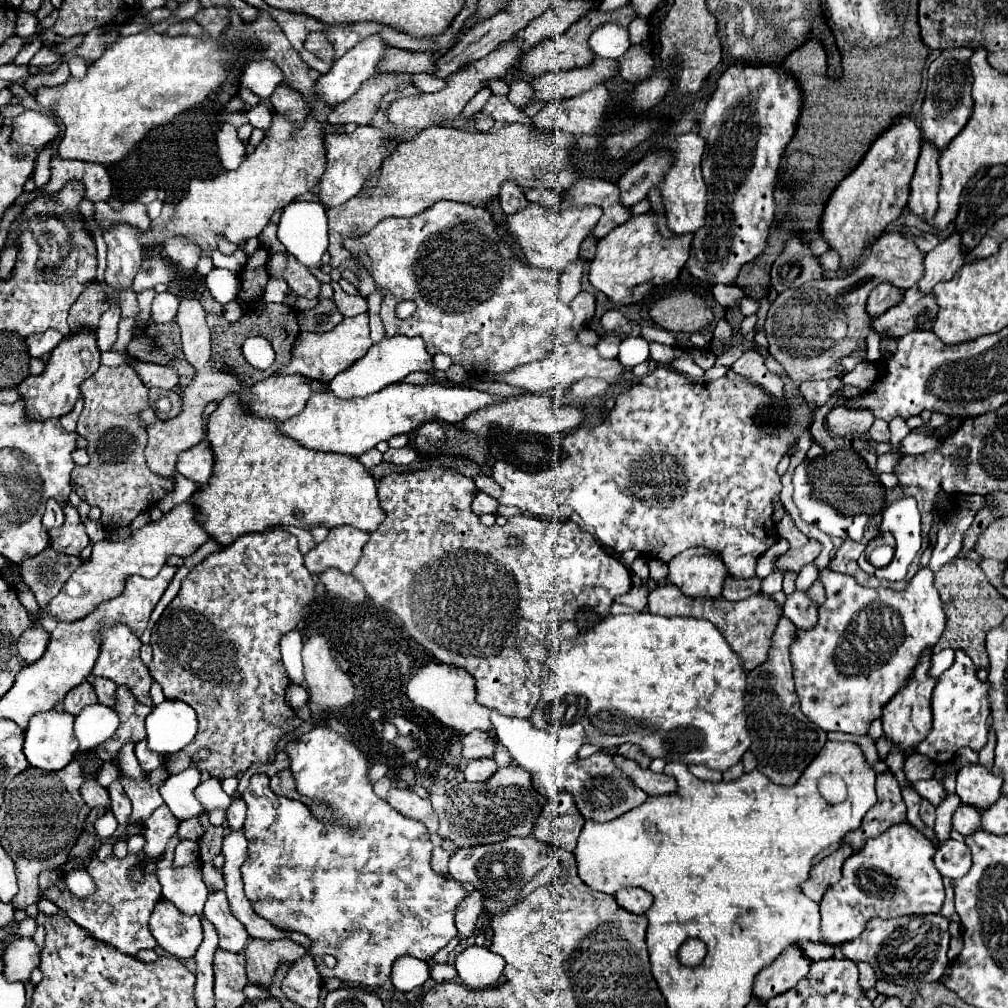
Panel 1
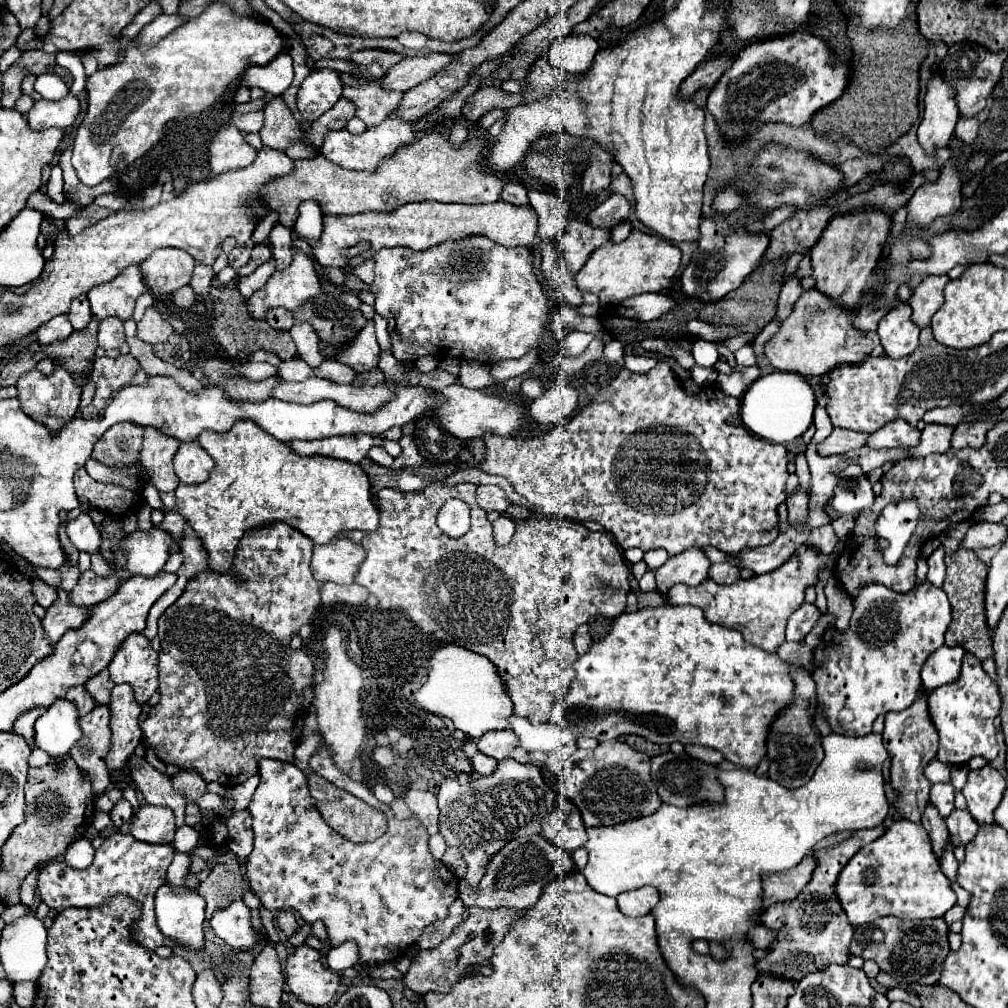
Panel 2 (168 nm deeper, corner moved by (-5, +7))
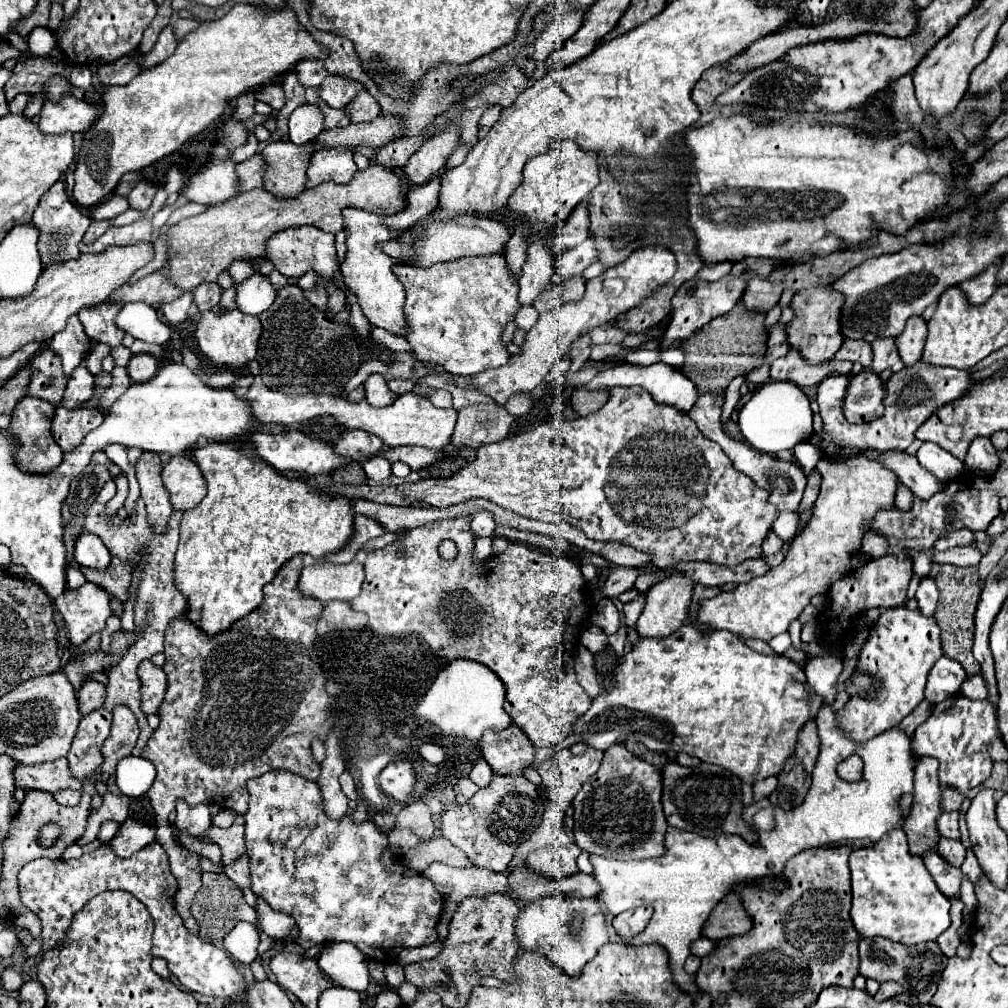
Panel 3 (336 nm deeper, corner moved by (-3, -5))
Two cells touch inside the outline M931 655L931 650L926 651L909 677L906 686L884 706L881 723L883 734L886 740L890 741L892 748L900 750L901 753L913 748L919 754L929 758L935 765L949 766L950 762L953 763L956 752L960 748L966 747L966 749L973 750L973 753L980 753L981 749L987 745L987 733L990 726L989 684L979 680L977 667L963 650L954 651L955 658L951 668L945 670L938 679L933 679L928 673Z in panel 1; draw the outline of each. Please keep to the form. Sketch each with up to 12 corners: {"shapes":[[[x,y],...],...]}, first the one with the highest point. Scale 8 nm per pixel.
{"shapes":[[[926,651],[883,708],[883,734],[905,753],[931,732],[936,679]],[[963,650],[936,679],[932,728],[916,752],[949,766],[980,753],[988,682]]]}

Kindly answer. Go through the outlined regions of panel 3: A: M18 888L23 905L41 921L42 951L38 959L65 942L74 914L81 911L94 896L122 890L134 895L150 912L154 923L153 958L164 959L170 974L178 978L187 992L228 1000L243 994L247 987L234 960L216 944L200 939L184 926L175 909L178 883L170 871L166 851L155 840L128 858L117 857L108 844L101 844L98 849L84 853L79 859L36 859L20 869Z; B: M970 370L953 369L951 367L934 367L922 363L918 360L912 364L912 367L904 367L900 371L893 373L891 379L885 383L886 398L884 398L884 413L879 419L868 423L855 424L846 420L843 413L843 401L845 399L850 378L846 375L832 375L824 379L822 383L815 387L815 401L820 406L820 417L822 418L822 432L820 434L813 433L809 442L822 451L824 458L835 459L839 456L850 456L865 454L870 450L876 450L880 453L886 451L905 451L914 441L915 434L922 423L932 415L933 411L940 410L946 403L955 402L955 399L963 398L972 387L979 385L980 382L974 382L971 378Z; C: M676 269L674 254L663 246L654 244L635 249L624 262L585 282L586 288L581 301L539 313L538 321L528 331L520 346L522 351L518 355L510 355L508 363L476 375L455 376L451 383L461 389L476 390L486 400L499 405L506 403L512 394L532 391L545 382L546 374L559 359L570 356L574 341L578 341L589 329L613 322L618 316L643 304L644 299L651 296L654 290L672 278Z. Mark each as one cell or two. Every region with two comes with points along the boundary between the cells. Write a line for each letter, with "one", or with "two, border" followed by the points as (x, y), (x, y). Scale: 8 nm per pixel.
A: one
B: one
C: one

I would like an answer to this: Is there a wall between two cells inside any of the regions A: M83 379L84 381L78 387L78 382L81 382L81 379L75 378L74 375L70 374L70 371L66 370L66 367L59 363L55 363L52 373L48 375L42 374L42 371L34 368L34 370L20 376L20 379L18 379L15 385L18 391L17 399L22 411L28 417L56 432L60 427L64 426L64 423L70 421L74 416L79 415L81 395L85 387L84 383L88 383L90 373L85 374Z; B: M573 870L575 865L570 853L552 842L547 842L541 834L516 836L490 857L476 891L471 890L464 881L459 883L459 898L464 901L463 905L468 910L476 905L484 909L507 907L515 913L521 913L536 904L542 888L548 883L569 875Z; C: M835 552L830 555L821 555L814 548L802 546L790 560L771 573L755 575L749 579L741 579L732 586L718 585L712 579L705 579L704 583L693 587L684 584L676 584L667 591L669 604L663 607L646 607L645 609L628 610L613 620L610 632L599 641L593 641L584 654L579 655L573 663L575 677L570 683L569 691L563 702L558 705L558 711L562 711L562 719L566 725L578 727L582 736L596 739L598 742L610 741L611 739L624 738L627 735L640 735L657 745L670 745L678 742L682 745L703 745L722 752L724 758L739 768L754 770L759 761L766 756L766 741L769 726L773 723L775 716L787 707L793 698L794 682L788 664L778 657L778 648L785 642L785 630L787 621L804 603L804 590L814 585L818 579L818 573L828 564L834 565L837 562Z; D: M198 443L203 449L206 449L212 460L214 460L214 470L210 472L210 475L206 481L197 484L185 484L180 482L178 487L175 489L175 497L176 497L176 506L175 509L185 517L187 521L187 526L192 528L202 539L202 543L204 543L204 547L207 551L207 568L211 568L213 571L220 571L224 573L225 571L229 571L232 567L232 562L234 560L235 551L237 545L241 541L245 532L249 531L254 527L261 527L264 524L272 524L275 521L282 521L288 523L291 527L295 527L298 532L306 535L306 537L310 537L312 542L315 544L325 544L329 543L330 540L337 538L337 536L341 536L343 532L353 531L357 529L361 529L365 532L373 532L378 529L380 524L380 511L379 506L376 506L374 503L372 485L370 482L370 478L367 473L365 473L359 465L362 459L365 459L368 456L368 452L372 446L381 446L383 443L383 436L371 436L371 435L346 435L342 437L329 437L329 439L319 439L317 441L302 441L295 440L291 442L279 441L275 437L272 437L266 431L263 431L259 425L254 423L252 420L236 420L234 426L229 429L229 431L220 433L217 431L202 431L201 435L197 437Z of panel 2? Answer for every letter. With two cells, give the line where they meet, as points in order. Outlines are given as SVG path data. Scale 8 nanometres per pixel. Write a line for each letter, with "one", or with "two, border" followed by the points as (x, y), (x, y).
A: one
B: one
C: two, border (668, 604), (694, 604), (711, 622), (733, 628), (747, 642), (776, 654)
D: two, border (289, 442), (289, 446), (299, 455), (321, 454), (358, 464)

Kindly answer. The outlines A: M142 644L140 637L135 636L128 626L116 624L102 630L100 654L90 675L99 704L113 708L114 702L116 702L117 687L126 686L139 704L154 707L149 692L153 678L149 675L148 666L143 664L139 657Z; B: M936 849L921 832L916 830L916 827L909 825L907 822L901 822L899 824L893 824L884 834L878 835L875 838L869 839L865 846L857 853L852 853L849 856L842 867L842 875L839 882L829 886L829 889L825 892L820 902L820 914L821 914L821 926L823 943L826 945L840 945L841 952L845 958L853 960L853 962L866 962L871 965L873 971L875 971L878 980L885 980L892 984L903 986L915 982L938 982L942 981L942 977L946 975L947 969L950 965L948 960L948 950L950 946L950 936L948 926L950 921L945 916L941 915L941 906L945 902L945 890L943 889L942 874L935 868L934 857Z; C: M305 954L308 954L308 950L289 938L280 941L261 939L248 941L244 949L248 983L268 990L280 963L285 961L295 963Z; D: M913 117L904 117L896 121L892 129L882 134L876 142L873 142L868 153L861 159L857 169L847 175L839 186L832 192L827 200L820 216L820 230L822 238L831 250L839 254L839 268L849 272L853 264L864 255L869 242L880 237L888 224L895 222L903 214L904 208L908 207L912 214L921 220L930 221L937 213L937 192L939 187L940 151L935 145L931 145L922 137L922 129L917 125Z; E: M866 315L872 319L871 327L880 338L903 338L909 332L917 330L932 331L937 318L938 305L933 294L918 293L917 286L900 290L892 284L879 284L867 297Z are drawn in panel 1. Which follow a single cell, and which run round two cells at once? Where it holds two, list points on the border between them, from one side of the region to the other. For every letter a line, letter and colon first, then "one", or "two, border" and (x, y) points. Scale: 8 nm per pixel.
A: two, border (91, 678), (93, 676), (106, 677), (117, 686)
B: two, border (939, 914), (927, 913), (891, 918), (875, 916), (858, 935), (839, 944)
C: one
D: two, border (922, 137), (920, 150), (909, 183), (908, 206)
E: two, border (904, 291), (898, 302), (872, 319)

